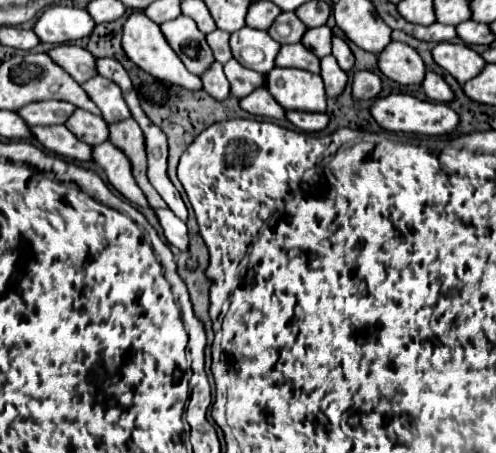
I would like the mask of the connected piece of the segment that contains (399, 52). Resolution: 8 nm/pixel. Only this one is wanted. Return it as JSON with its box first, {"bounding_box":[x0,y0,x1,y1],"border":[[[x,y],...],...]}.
{"bounding_box":[377,42,425,84],"border":[[[391,42],[377,54],[379,70],[397,84],[419,84],[425,76],[425,64],[421,56],[403,42]]]}

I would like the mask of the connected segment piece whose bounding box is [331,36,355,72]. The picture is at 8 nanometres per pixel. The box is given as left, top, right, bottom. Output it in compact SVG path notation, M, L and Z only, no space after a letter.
M333 36L333 50L331 50L331 54L337 58L337 64L339 64L345 72L349 72L349 70L353 68L355 58L353 58L353 54L351 54L351 50L349 50L349 46L347 46L345 40Z

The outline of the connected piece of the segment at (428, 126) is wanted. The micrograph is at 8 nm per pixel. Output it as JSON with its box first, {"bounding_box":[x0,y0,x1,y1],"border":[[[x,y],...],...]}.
{"bounding_box":[369,94,459,136],"border":[[[389,94],[383,98],[375,98],[369,108],[373,120],[387,132],[405,132],[405,134],[425,134],[425,136],[441,136],[449,134],[457,128],[459,116],[445,104],[425,102],[409,94]]]}

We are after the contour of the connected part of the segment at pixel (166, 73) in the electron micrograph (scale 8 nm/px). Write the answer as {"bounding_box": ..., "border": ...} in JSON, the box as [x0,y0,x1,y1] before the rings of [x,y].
{"bounding_box":[121,12,201,90],"border":[[[133,12],[129,14],[127,22],[123,24],[123,40],[121,40],[121,46],[123,46],[123,52],[127,54],[127,58],[137,64],[141,70],[145,70],[147,74],[159,78],[159,80],[167,80],[171,84],[177,84],[177,86],[183,86],[187,90],[201,90],[201,82],[195,74],[187,72],[187,68],[183,66],[183,62],[179,60],[179,56],[171,50],[171,46],[167,44],[165,36],[161,34],[159,26],[149,20],[143,12]]]}

